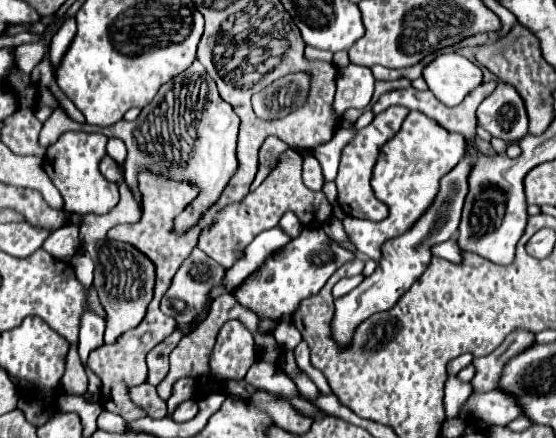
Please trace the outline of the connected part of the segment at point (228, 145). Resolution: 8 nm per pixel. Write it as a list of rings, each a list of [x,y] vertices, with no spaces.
[[[192,70],[166,82],[166,86],[158,90],[150,106],[146,106],[134,122],[120,120],[114,126],[102,128],[98,132],[106,134],[108,138],[120,138],[126,144],[128,158],[124,164],[124,180],[132,188],[138,204],[142,202],[136,184],[138,166],[146,166],[146,170],[158,170],[160,174],[170,174],[174,180],[194,182],[200,188],[200,196],[176,218],[176,230],[182,232],[194,226],[204,210],[218,200],[226,188],[226,182],[230,180],[230,174],[234,174],[238,126],[240,118],[234,114],[232,106],[220,98],[216,82],[204,70]]]

